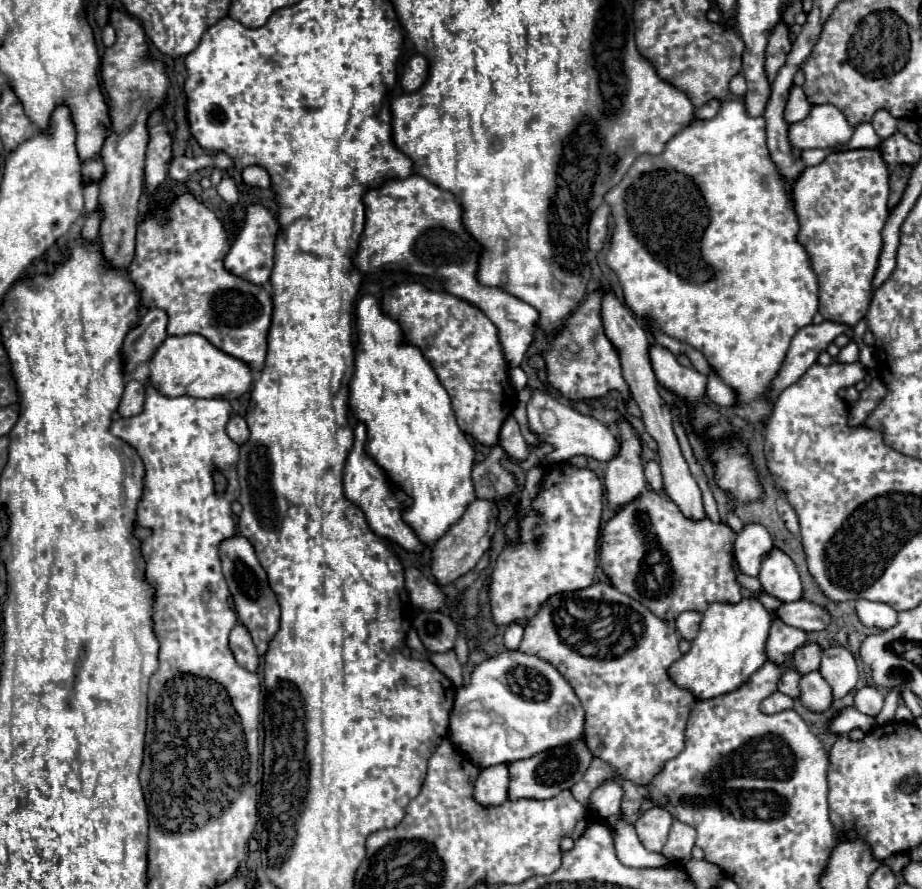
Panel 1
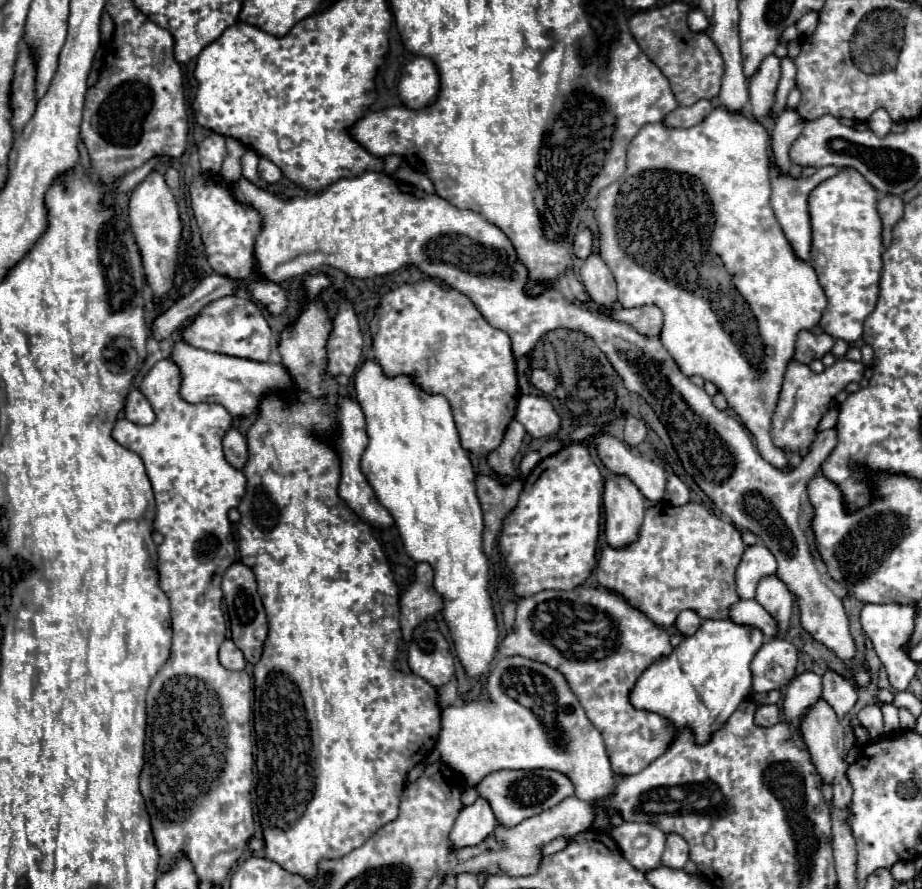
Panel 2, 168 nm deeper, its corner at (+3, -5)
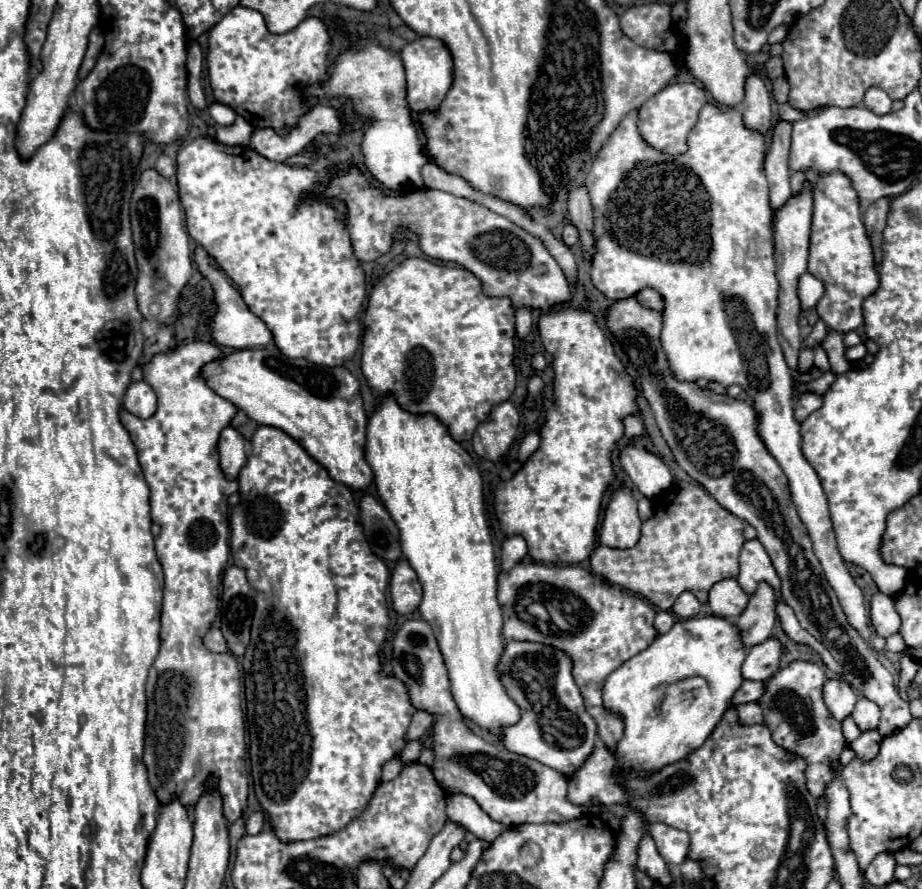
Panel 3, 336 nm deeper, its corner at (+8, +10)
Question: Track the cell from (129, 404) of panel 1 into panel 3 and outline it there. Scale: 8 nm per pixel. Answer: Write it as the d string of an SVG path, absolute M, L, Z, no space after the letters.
M133 382L123 396L123 406L139 418L153 416L157 410L157 398L153 388L145 382Z

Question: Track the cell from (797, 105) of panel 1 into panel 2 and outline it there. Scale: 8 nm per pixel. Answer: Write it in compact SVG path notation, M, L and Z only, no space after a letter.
M786 109L776 119L776 125L772 131L772 153L774 153L774 165L784 175L788 175L792 165L788 151L792 143L798 139L798 135L802 133L802 127L804 127L804 121L796 109Z

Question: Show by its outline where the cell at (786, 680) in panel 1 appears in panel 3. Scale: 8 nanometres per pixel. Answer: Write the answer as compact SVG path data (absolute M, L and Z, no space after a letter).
M745 680L745 682L741 684L741 688L735 692L735 696L731 698L731 702L733 702L733 704L745 704L745 702L759 700L763 690L765 690L765 684L763 684L763 682L757 682L757 680Z

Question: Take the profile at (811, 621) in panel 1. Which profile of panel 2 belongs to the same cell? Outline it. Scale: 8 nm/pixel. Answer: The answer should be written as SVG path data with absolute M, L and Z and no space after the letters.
M754 599L752 601L738 601L738 603L734 603L730 607L730 621L738 623L738 625L756 627L766 637L774 637L776 635L776 623L774 623L774 619Z

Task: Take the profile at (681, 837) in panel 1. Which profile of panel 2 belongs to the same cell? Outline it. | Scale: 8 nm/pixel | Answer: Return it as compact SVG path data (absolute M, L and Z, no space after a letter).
M670 833L666 837L666 851L662 855L662 863L670 869L682 869L688 861L688 853L690 853L688 843L680 835Z

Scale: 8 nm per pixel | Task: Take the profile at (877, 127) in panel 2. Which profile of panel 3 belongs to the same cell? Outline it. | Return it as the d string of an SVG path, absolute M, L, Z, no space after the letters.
M869 88L863 100L863 106L875 114L889 114L893 100L881 88Z

